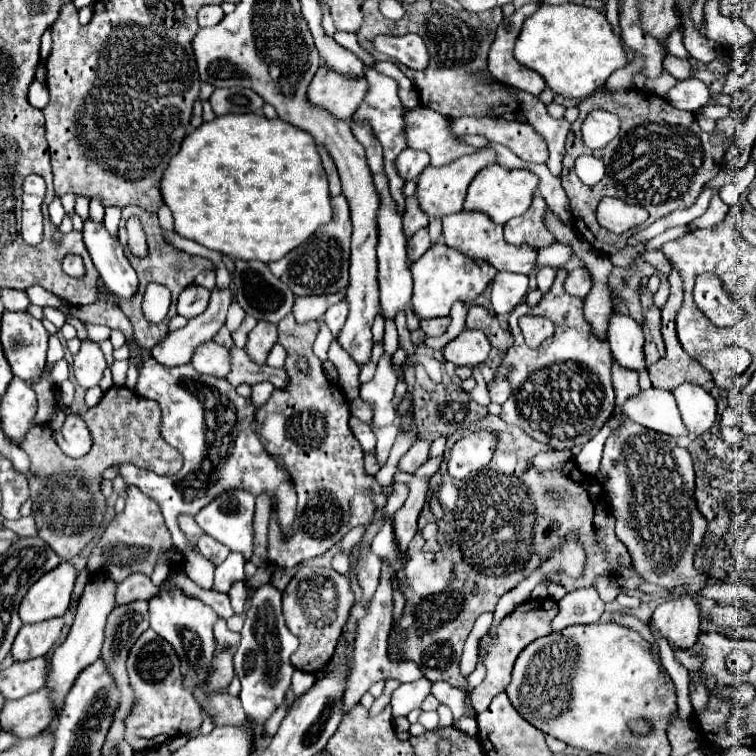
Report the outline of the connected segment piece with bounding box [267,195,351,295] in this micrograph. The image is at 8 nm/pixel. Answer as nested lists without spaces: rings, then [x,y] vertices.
[[[343,195],[331,197],[333,219],[317,229],[313,237],[309,237],[299,249],[293,249],[281,261],[267,265],[275,277],[283,279],[295,295],[327,295],[345,291],[347,287],[347,269],[349,269],[349,243],[351,243],[351,217],[349,205]]]

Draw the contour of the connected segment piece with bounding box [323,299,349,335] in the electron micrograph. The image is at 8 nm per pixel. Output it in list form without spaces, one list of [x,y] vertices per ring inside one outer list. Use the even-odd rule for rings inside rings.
[[[343,299],[343,301],[335,303],[335,305],[331,305],[327,309],[327,313],[323,315],[325,317],[325,323],[329,325],[329,329],[331,329],[333,335],[339,335],[343,323],[347,319],[347,311],[349,311],[349,303],[347,303],[347,299]]]

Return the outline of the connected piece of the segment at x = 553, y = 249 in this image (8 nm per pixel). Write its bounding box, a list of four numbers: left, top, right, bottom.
[537,243,573,269]

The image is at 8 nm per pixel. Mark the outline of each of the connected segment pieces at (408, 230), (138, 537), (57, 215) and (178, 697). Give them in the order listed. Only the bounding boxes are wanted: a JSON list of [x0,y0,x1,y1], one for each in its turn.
[[403,197,429,239],[87,487,181,583],[49,195,65,225],[125,629,203,751]]

